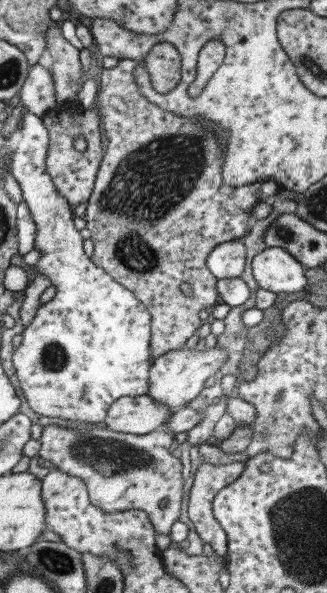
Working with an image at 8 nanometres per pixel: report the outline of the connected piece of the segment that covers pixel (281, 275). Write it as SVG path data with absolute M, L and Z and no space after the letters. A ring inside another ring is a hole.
M268 247L252 261L252 276L261 289L279 293L297 293L306 286L305 271L300 263L280 247Z

